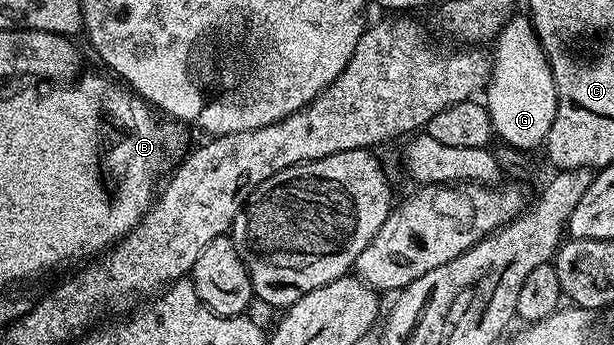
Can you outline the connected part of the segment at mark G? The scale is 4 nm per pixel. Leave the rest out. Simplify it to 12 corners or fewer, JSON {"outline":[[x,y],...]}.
{"outline":[[530,19],[493,39],[484,105],[494,133],[539,149],[556,80]]}

